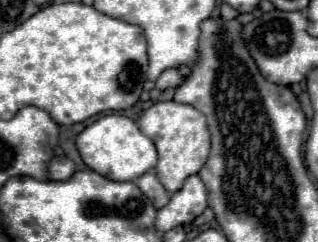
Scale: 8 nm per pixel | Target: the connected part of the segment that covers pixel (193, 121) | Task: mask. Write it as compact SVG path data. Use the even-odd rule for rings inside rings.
M174 100L156 102L140 116L138 126L156 144L156 150L158 150L156 176L160 178L162 186L168 192L180 190L182 182L188 176L198 174L200 168L206 164L208 154L210 154L210 132L208 132L204 114L196 110L194 106L178 104Z

